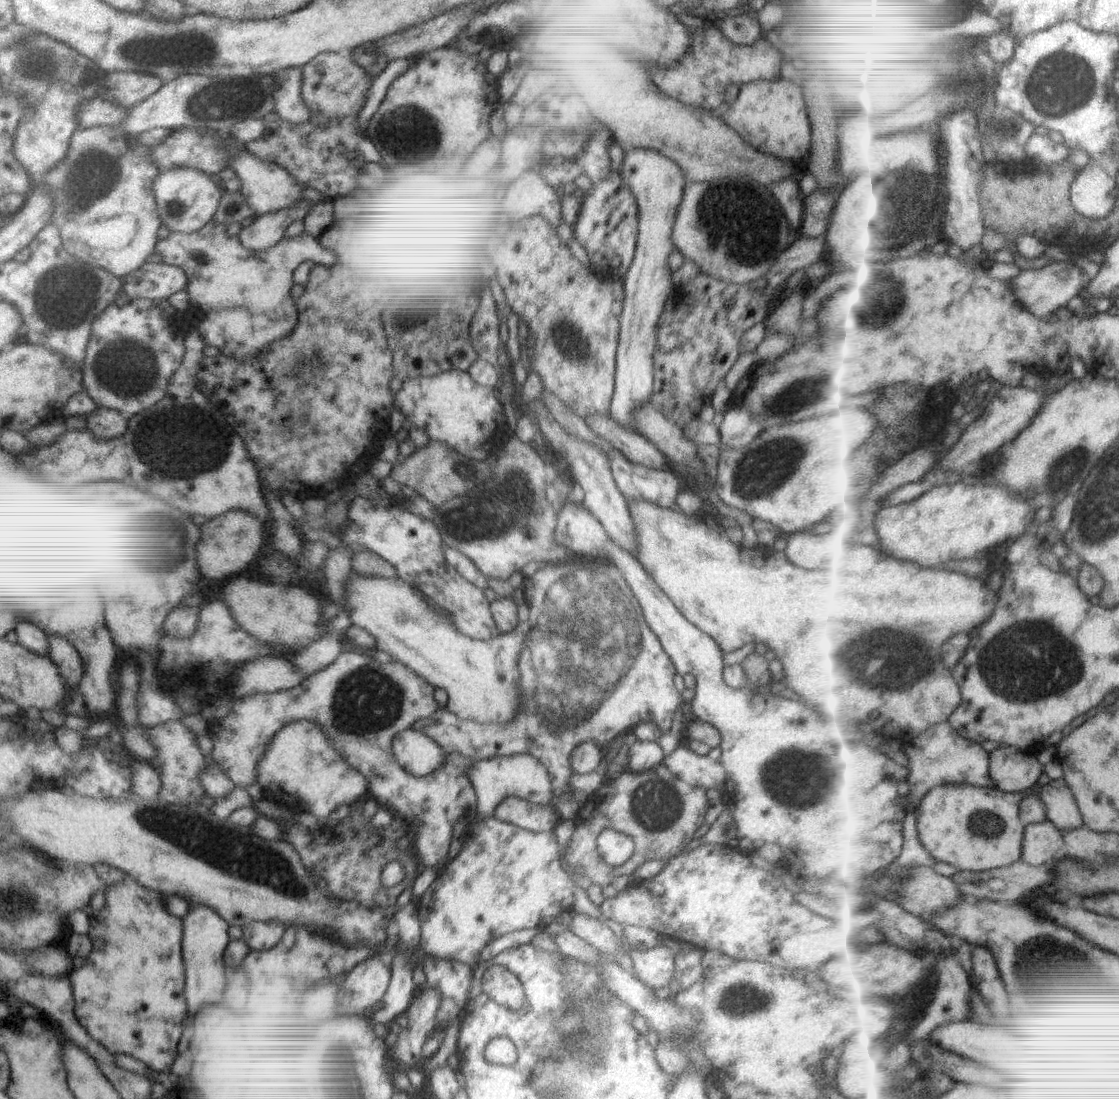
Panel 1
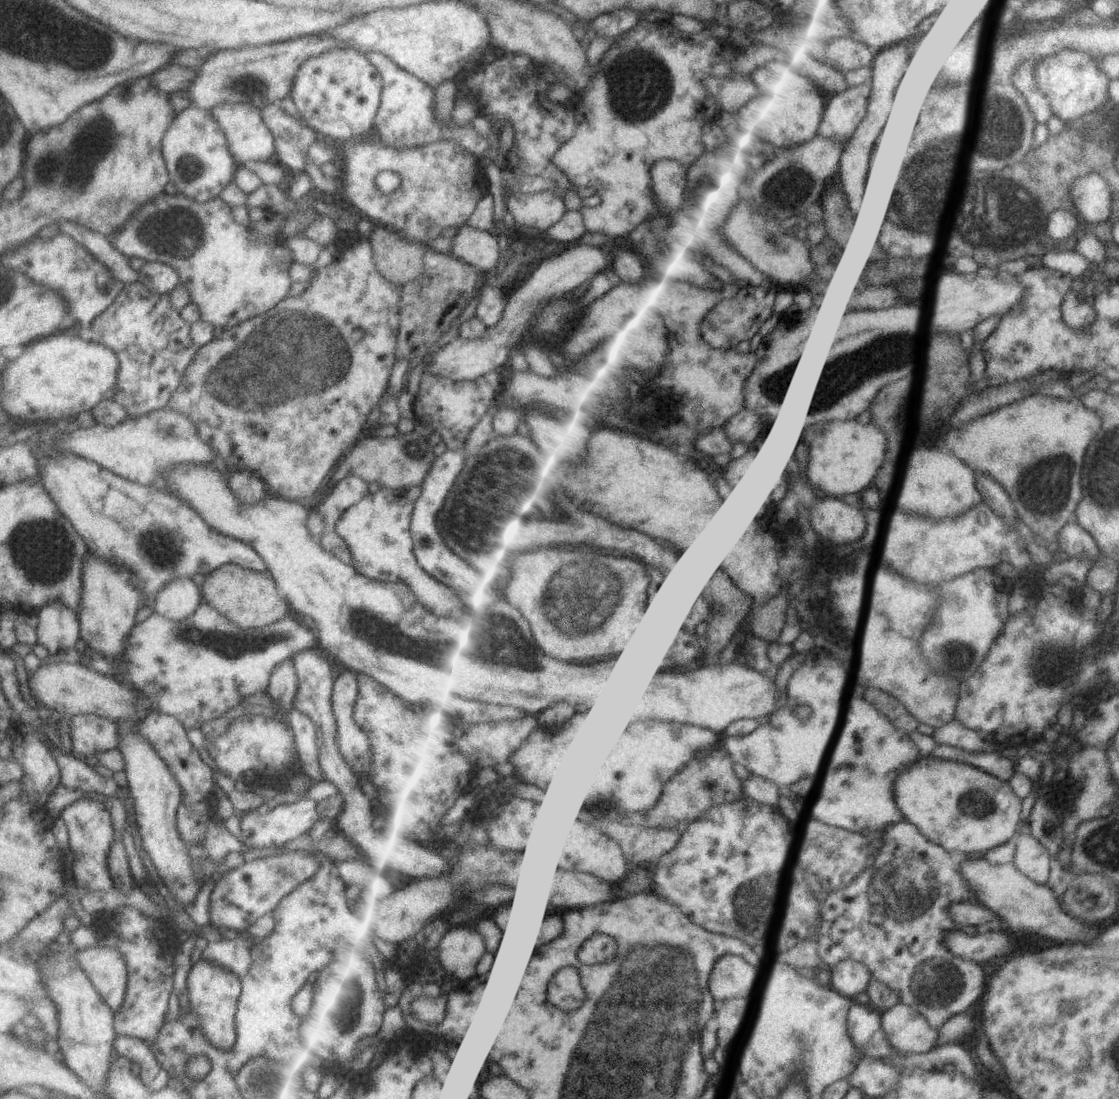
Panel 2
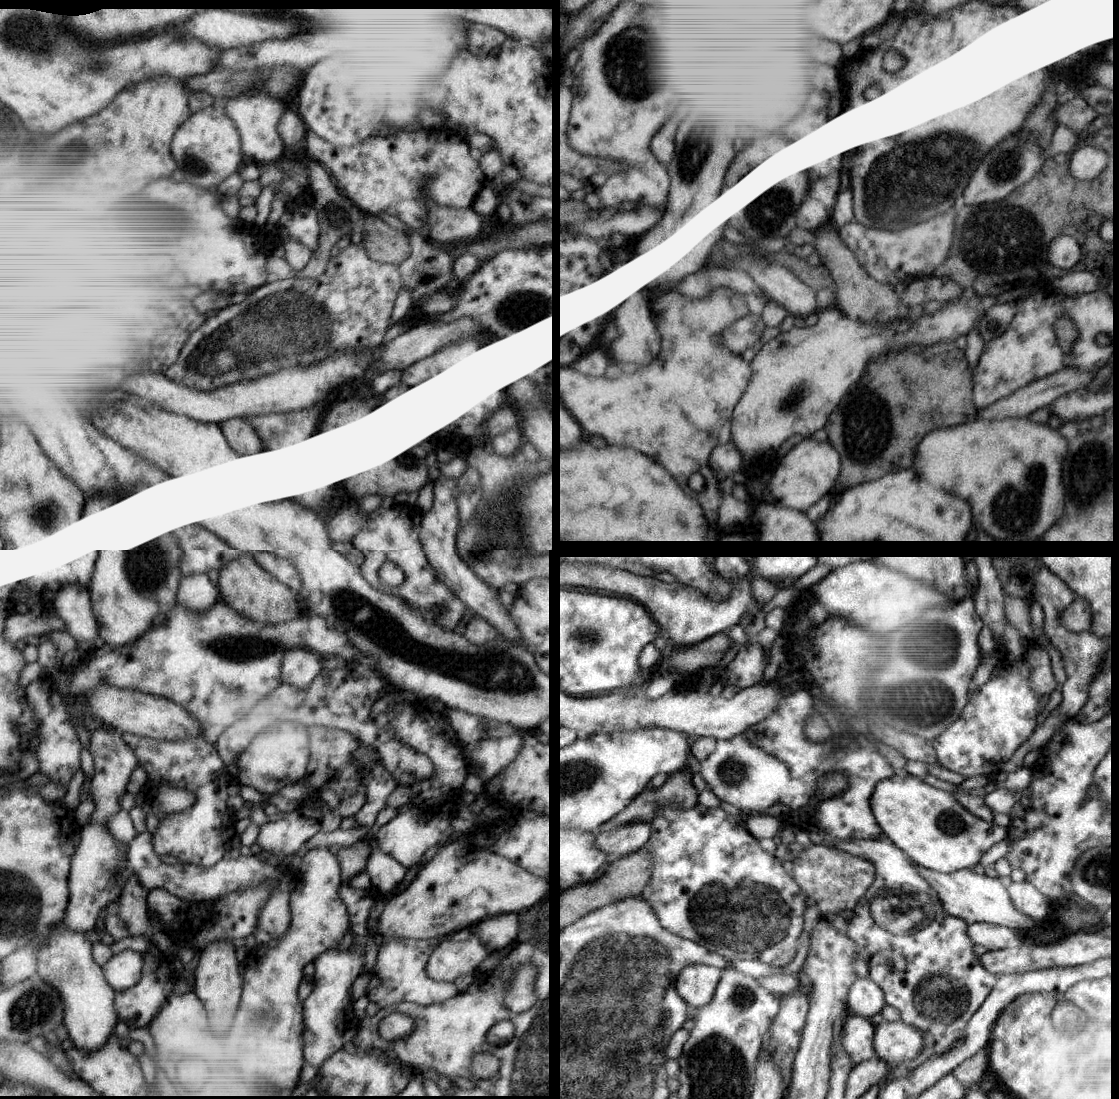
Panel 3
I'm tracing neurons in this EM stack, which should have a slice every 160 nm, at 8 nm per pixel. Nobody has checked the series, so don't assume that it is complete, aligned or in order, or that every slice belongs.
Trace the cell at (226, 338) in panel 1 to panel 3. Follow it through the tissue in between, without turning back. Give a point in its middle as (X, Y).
(222, 254)

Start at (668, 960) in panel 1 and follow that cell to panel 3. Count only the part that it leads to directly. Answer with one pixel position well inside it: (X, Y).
(698, 983)

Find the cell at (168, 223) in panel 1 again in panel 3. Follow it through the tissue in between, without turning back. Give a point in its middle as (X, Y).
(208, 145)

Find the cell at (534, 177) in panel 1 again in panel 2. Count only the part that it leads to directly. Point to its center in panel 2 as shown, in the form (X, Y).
(539, 210)

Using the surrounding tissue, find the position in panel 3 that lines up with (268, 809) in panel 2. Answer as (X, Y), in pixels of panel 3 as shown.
(277, 818)

